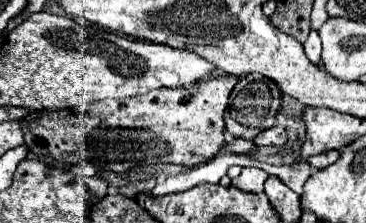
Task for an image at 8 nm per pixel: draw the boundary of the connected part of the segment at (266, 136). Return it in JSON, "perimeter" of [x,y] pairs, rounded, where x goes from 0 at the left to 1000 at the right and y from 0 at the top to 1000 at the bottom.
{"perimeter":[[[760,561],[721,578],[694,614],[694,641],[699,650],[776,650],[781,641],[781,587],[776,587],[776,570],[760,570]]]}

